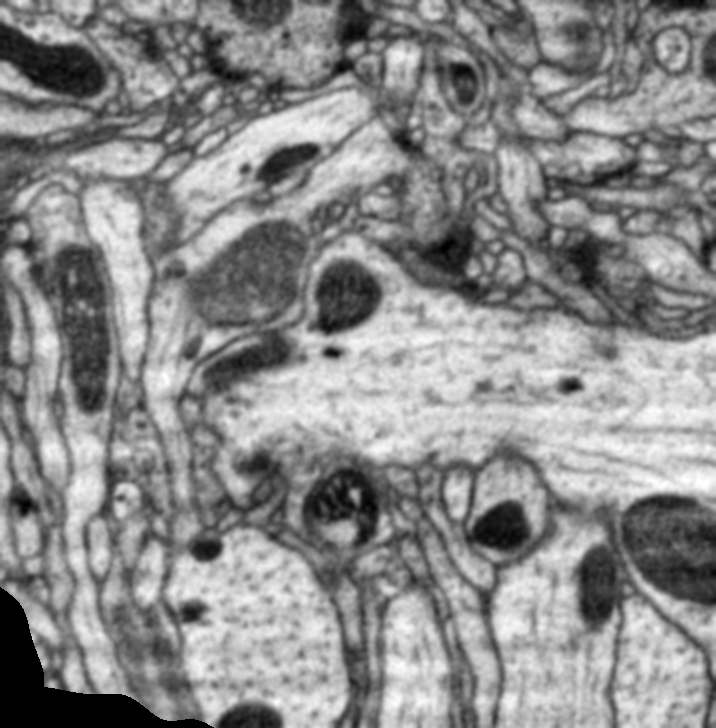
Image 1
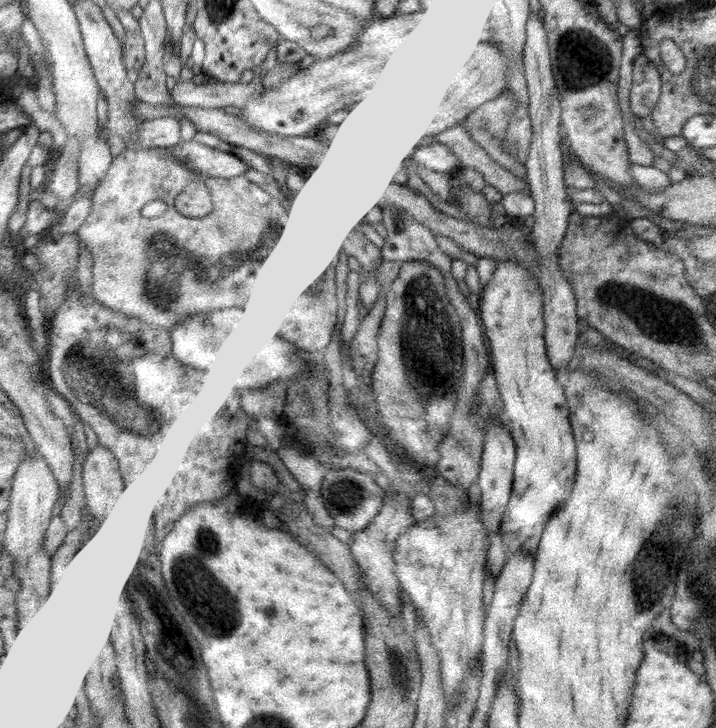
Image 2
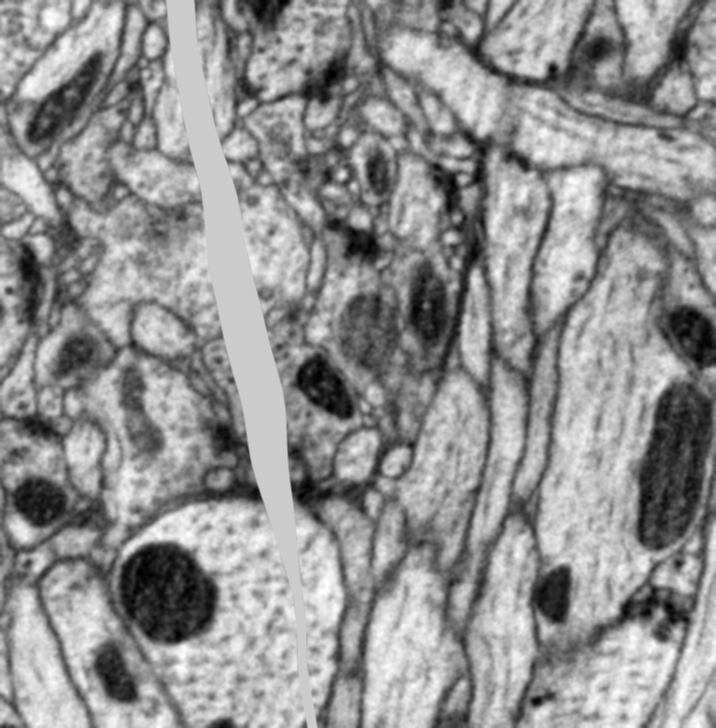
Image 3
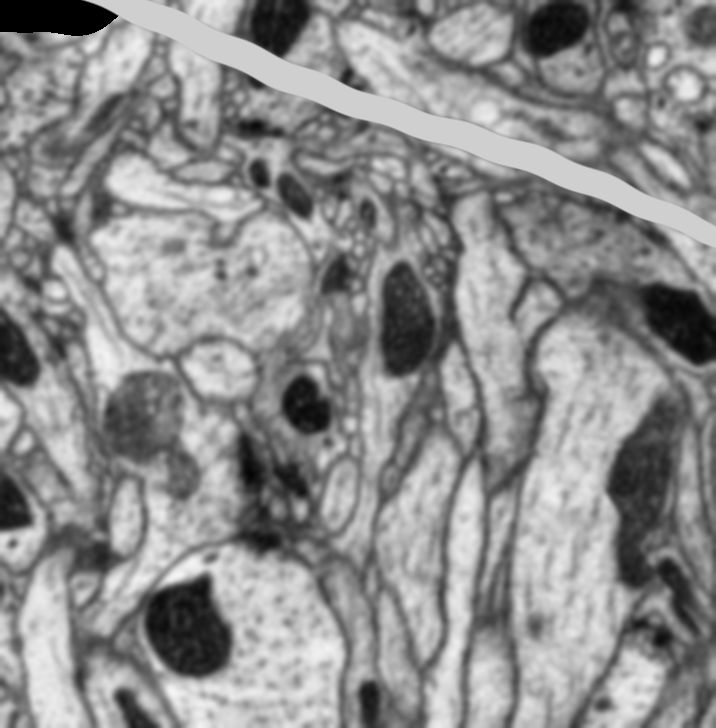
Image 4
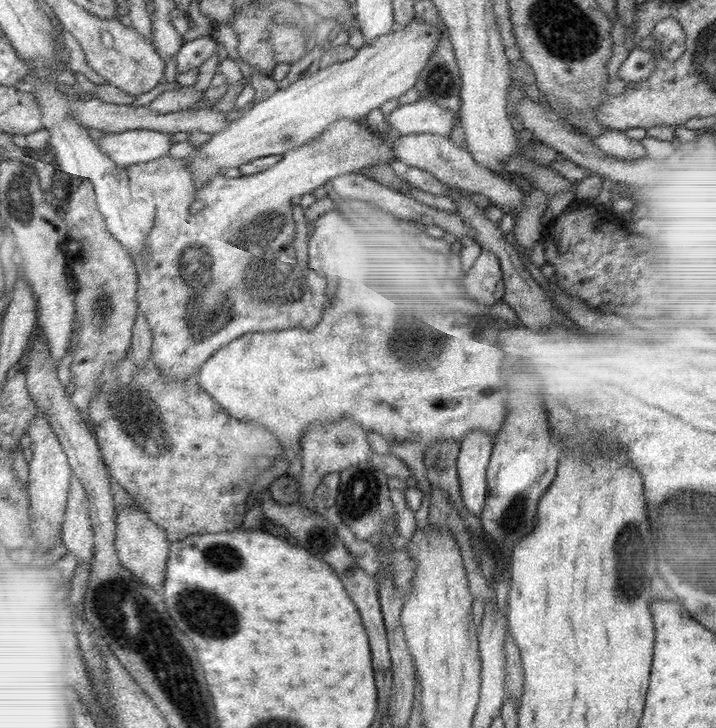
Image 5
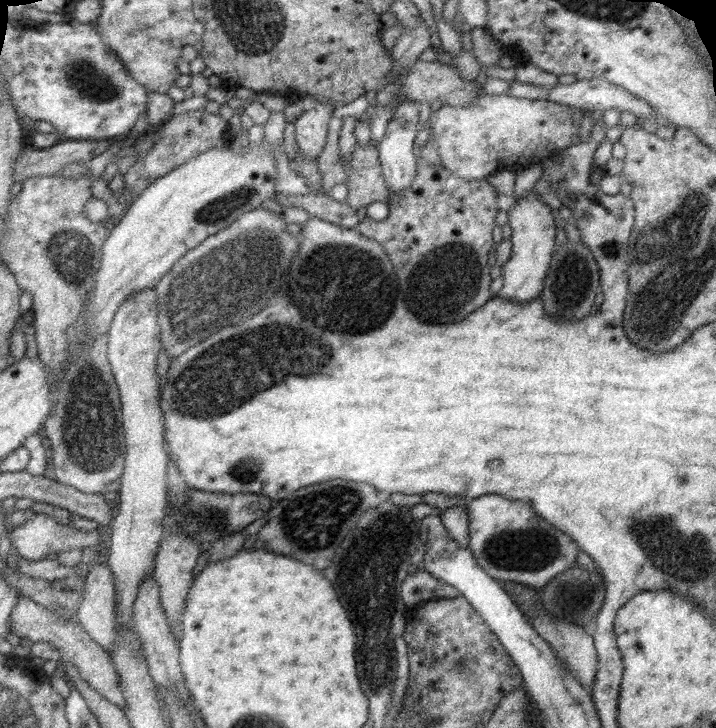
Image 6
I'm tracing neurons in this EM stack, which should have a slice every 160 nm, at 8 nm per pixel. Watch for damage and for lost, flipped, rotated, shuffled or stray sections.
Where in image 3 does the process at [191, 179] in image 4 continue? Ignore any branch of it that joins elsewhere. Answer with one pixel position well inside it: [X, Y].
[238, 148]

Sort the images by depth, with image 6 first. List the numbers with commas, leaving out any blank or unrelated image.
6, 1, 5, 2, 4, 3

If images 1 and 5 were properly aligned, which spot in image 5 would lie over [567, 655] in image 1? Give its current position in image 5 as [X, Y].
[597, 661]

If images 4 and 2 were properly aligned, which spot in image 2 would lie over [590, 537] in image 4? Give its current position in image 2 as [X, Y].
[613, 551]

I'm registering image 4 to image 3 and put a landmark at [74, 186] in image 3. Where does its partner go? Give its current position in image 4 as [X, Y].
[79, 214]

